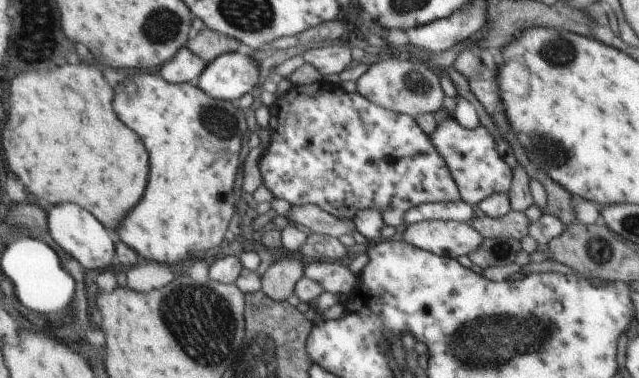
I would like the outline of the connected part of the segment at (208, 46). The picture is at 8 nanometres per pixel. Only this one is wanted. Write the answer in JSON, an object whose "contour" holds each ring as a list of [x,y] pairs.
{"contour":[[[205,27],[190,36],[186,47],[191,55],[197,56],[206,64],[211,63],[223,53],[237,52],[241,48],[241,43],[232,36]]]}

